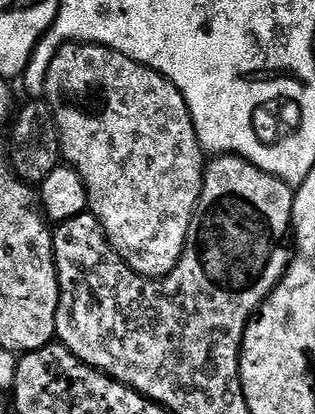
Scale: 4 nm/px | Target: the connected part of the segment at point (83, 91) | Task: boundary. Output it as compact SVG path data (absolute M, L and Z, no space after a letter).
M71 43L65 44L54 54L44 79L43 95L48 96L47 107L52 109L52 115L56 117L56 128L60 132L60 151L63 159L75 168L76 173L82 178L88 191L88 206L91 215L100 221L113 252L119 254L139 276L159 278L170 274L170 270L174 270L184 249L186 234L190 230L190 222L192 221L192 212L196 209L196 203L202 194L202 182L206 167L206 154L200 148L198 134L194 130L194 122L190 118L190 110L186 106L182 94L166 77L159 76L154 70L150 70L114 50L104 48L101 44Z

